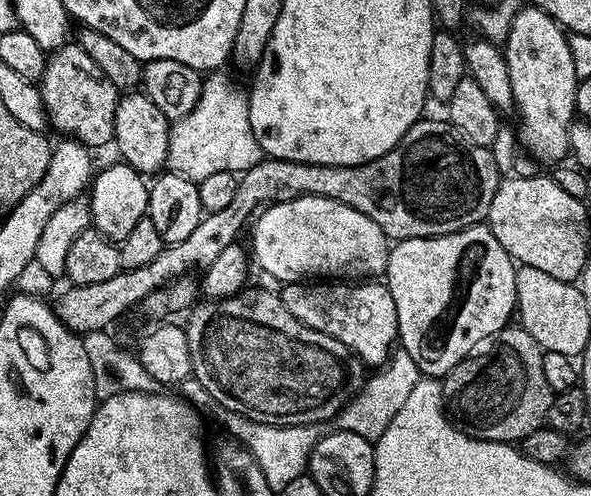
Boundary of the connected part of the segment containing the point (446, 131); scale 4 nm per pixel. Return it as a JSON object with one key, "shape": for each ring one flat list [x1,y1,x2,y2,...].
{"shape":[[423,117,414,123,412,129,408,129,408,133,400,137,398,144,388,149,388,153,384,153,384,157,376,157,370,163,361,163,355,167,316,165,264,157,259,163,238,175,238,188,232,202,224,209,203,214,200,225,196,225,196,230,186,240,163,246,161,253,144,268,118,271,116,277,108,277,108,281,100,281,100,285,67,286,66,295,60,296,58,303,53,304,54,314,66,328,82,337,87,337,86,335,92,334,93,331,104,330,109,323,116,322,125,311,142,305,150,294,166,288,174,280,201,272,208,265,212,265,212,261,216,261,216,257,223,249,228,249,228,245,239,242,238,234,241,233,242,226,246,222,246,226,251,222,255,212,272,203,283,203,300,197,328,197,332,201,340,201,340,205,348,205,372,217,372,221,380,225,387,240,430,239,433,235,456,233,465,227,481,224,487,218,489,205,496,194,499,182,500,172,496,167,496,161,493,160,491,148,472,145,463,139,449,122,442,120,441,123,440,120,429,117]]}

